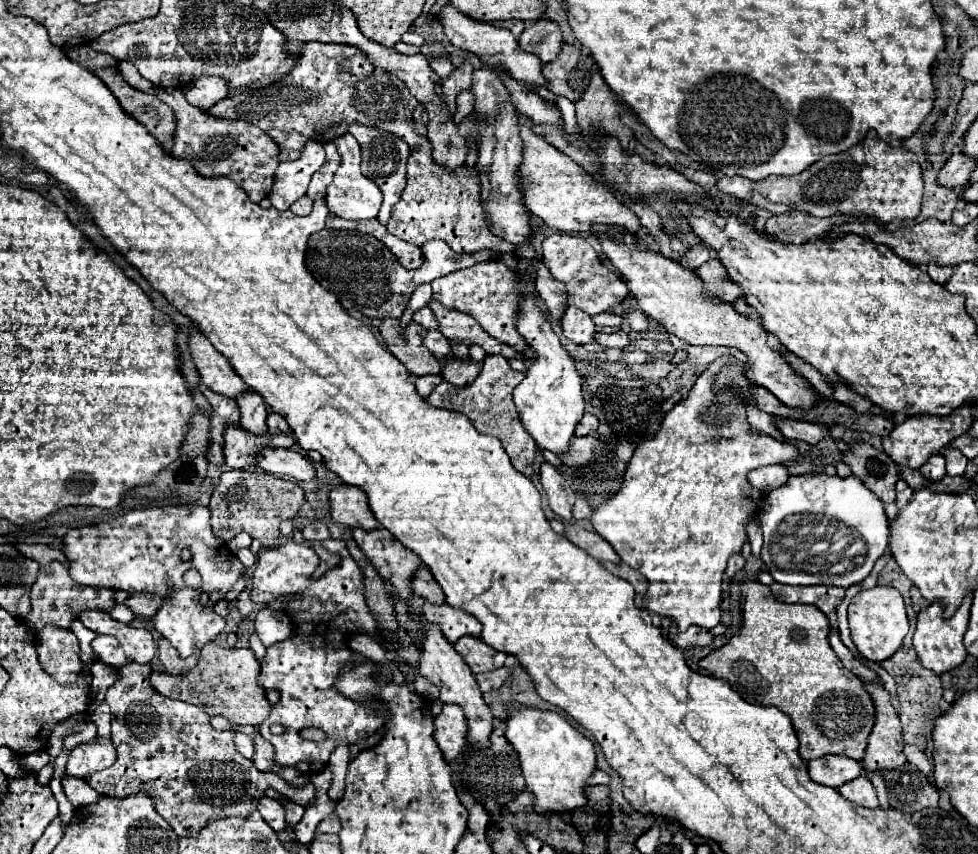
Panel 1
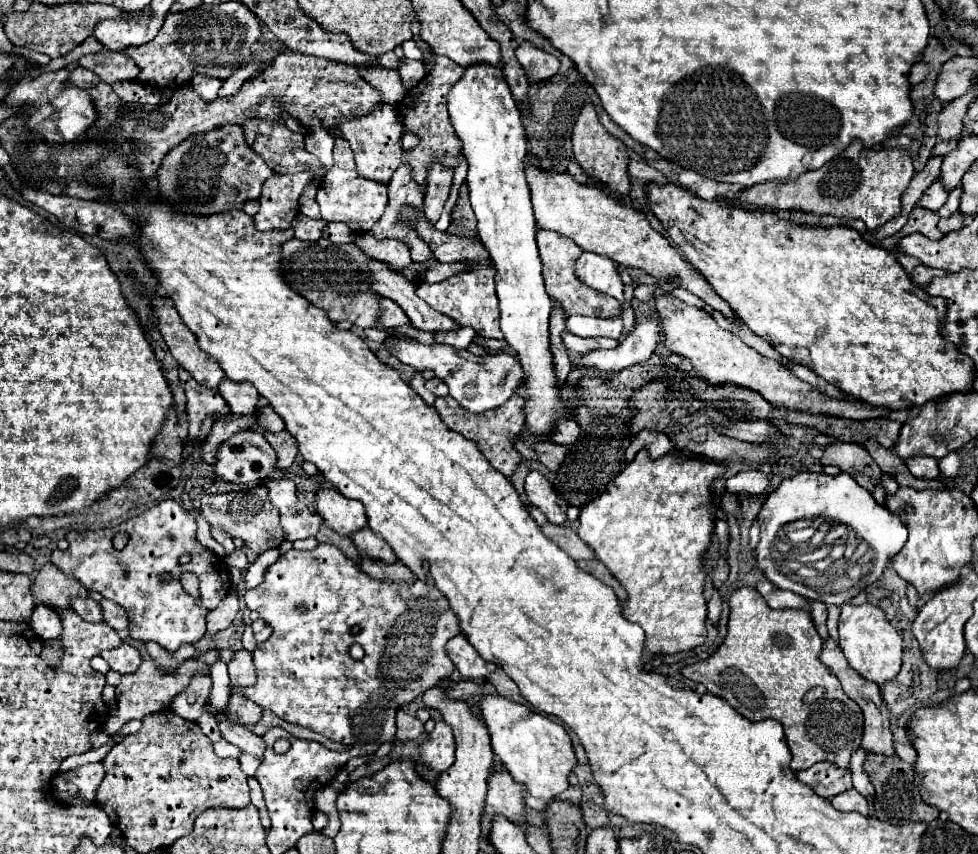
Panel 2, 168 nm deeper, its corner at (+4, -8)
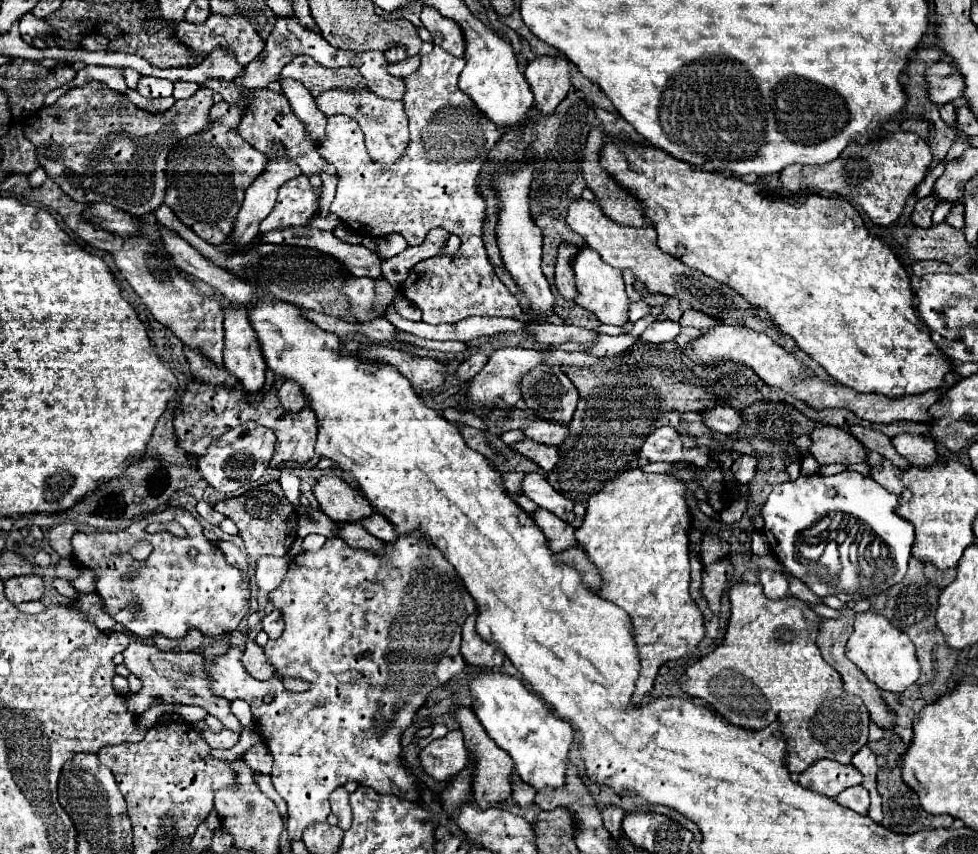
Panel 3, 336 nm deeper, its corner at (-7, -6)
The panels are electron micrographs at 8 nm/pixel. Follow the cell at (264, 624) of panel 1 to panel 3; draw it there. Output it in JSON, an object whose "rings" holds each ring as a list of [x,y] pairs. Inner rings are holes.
{"rings":[[[273,609],[269,615],[263,617],[261,627],[269,635],[269,639],[277,639],[283,633],[283,617],[281,617],[281,613],[277,609]]]}

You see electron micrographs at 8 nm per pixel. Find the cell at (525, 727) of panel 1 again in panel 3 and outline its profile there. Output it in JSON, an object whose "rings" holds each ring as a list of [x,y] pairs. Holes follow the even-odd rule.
{"rings":[[[501,671],[479,673],[469,681],[469,693],[473,713],[485,727],[487,735],[511,755],[515,771],[525,783],[533,785],[535,789],[565,785],[567,753],[573,743],[573,729],[567,721],[557,719],[549,705],[531,693],[525,683]]]}

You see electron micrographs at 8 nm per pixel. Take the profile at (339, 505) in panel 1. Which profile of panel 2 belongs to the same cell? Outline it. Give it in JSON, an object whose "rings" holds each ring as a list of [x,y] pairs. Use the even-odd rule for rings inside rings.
{"rings":[[[320,489],[316,497],[320,517],[338,535],[348,537],[366,527],[366,511],[360,501],[346,499],[336,489]]]}

